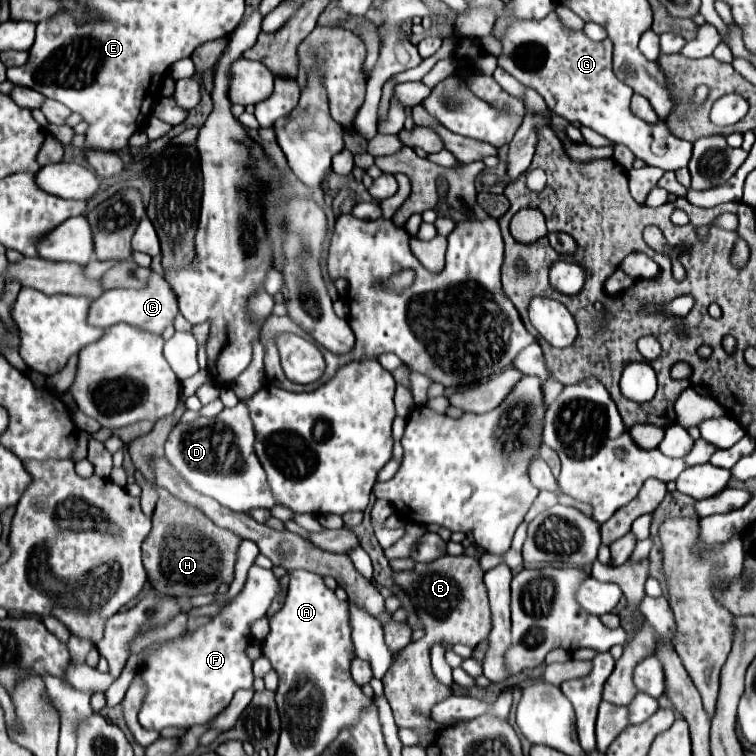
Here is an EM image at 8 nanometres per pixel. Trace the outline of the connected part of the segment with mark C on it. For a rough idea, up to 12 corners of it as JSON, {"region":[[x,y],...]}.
{"region":[[151,271],[141,289],[109,289],[89,323],[137,325],[161,335],[179,311],[173,289]]}

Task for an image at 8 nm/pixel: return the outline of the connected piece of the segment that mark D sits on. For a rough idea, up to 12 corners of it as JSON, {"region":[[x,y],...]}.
{"region":[[241,403],[177,423],[165,457],[231,511],[275,505]]}

